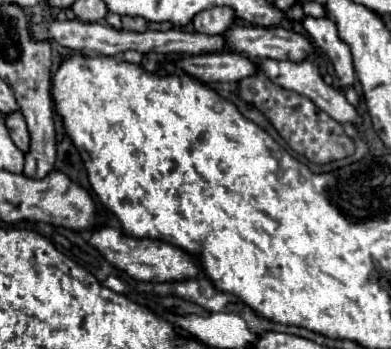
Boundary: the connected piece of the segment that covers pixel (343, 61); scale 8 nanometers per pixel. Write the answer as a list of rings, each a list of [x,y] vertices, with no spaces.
[[[306,16],[302,24],[308,36],[314,40],[314,44],[332,60],[340,86],[352,86],[356,80],[352,54],[350,54],[348,44],[338,38],[336,22],[332,22],[328,16],[322,16],[322,18]]]

